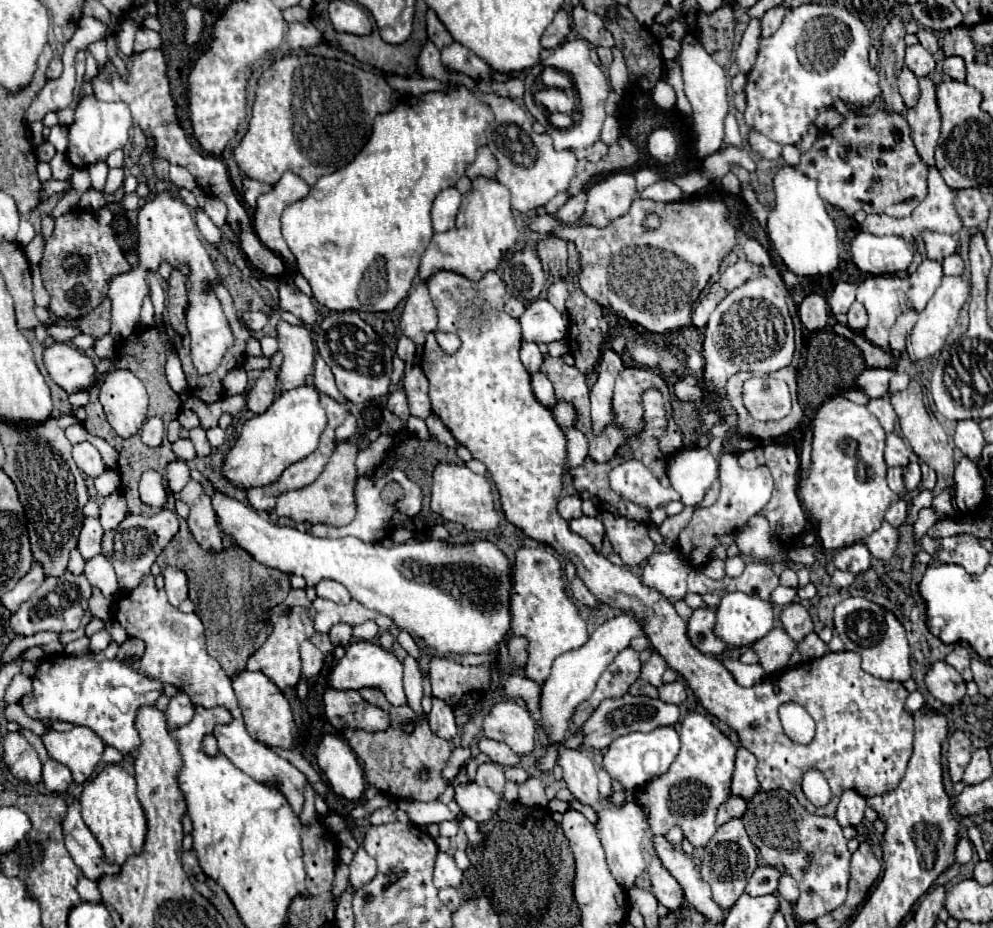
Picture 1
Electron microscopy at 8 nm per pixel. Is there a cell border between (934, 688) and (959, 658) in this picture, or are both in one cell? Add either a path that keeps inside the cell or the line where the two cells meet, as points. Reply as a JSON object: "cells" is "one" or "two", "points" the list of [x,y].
{"cells":"two","points":[[945,661],[948,664],[950,664],[950,666],[953,666],[960,673],[960,676],[962,676],[964,682],[967,683]]}

